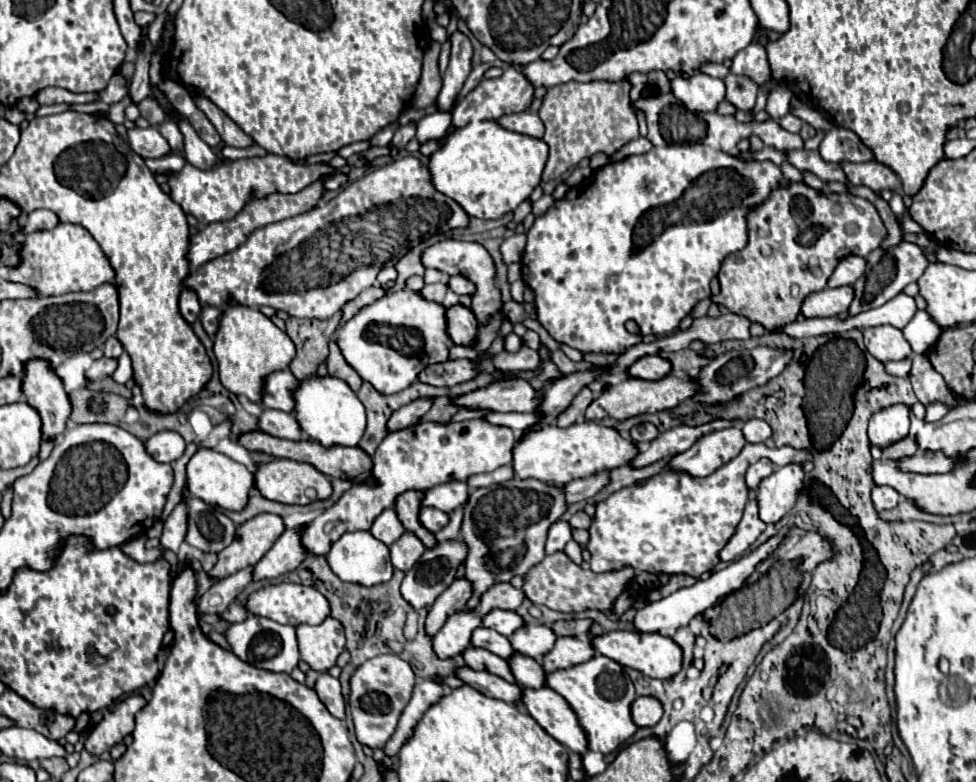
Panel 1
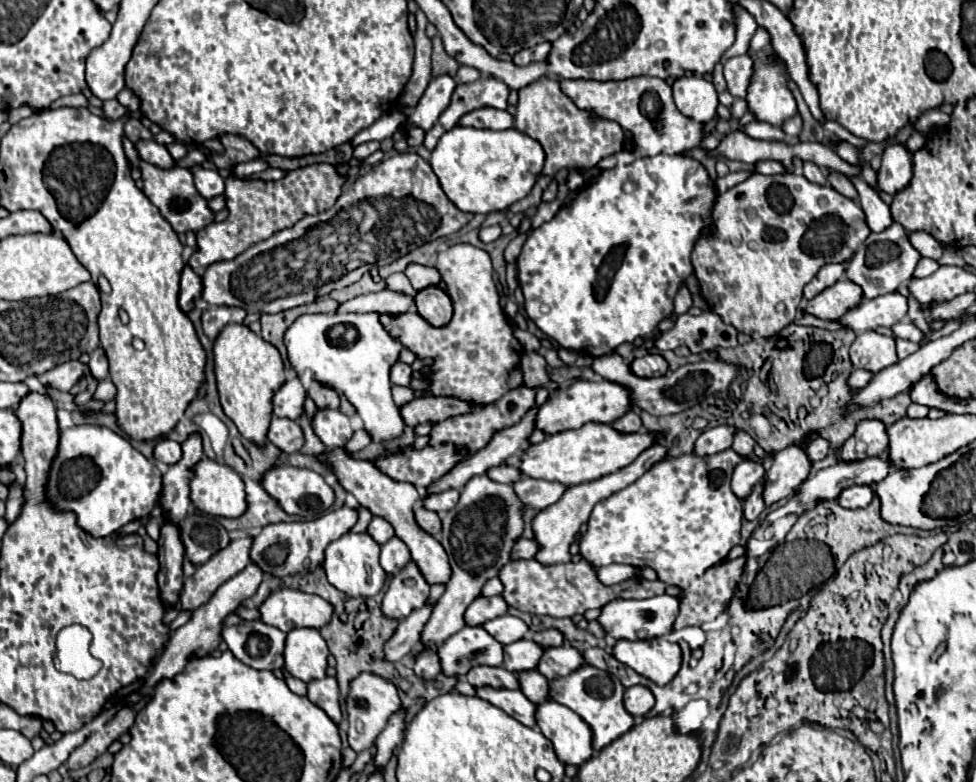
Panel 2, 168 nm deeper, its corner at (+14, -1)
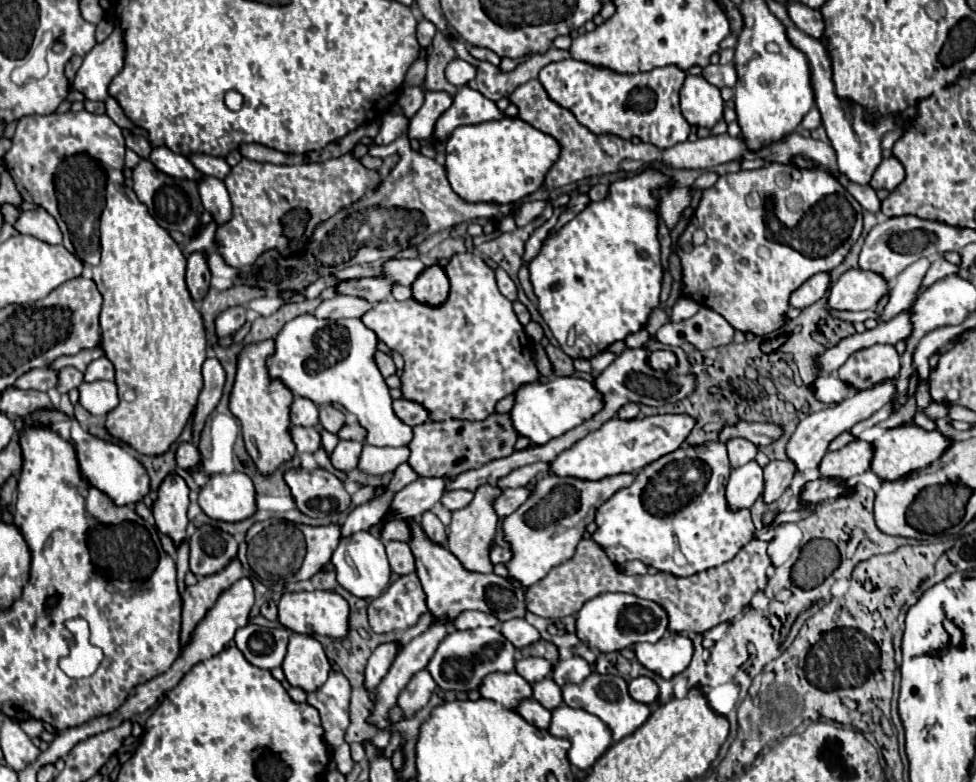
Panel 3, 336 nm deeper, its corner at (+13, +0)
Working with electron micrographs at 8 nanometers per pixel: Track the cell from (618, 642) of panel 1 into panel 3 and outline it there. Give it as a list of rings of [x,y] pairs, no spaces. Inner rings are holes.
[[[680,634],[664,636],[656,644],[634,644],[632,650],[644,668],[652,670],[664,680],[670,680],[672,676],[686,670],[694,652],[692,642]]]

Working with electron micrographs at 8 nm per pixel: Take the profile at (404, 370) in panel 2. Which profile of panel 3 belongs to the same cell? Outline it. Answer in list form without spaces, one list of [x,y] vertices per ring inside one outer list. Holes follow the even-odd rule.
[[[378,352],[376,360],[378,360],[378,368],[380,368],[380,372],[382,372],[382,376],[384,376],[384,378],[388,378],[388,376],[396,374],[396,366],[394,366],[394,362],[392,362],[392,358],[390,358],[388,354]]]

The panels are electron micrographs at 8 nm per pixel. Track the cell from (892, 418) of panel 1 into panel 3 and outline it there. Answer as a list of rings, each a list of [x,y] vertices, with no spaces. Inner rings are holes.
[[[856,438],[850,444],[846,444],[844,448],[836,450],[836,452],[828,452],[822,458],[820,474],[824,478],[848,480],[852,476],[868,472],[870,464],[872,464],[872,458],[874,458],[872,442]]]

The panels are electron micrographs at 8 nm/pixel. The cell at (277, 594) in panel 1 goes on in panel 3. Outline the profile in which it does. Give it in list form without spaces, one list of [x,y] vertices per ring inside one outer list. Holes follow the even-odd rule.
[[[314,590],[314,592],[286,592],[280,602],[278,602],[278,620],[284,628],[300,634],[310,634],[310,636],[334,636],[342,638],[348,632],[346,616],[348,616],[348,604],[342,596],[336,592],[324,592],[324,590]]]

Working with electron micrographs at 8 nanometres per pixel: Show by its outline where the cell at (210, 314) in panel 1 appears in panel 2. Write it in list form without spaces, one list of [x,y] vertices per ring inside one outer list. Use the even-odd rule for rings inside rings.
[[[215,305],[209,307],[207,311],[203,311],[201,323],[203,323],[203,331],[209,339],[217,339],[217,333],[221,333],[221,329],[229,323],[243,323],[245,319],[245,309],[241,307],[225,307],[225,305]]]

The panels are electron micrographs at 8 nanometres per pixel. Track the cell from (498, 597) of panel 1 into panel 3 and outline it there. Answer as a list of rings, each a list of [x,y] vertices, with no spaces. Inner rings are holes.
[[[464,610],[456,616],[454,620],[454,628],[456,630],[466,630],[466,628],[478,628],[478,626],[492,626],[496,628],[500,620],[494,614],[484,614],[478,610]]]

